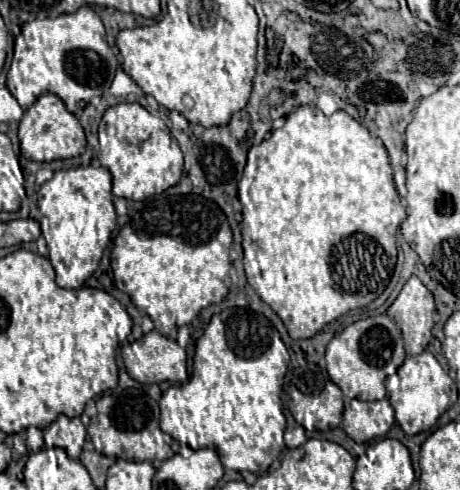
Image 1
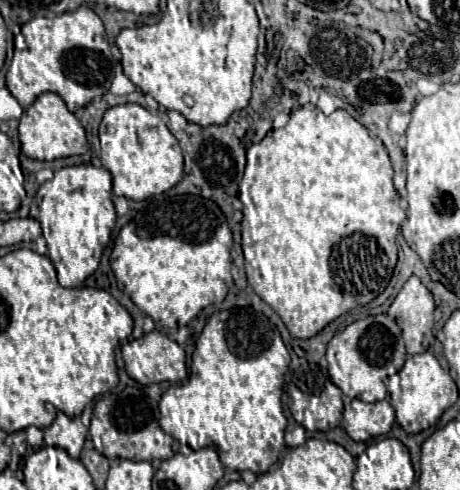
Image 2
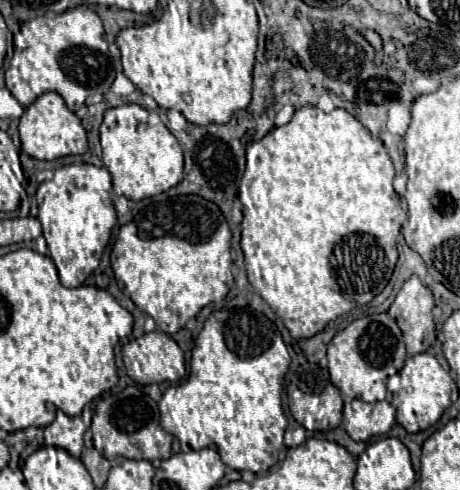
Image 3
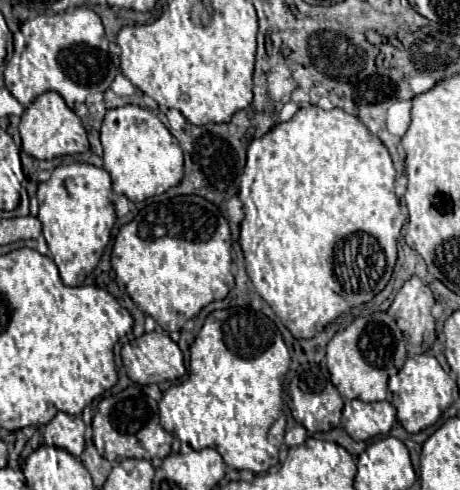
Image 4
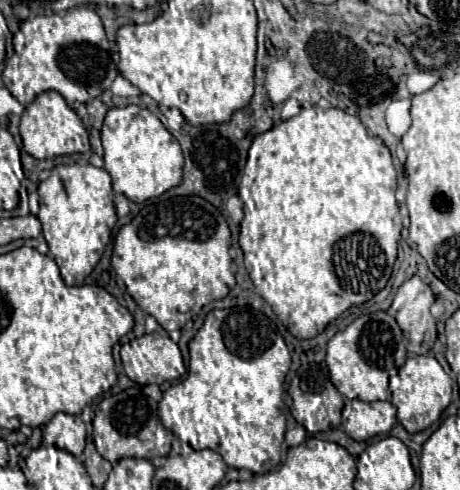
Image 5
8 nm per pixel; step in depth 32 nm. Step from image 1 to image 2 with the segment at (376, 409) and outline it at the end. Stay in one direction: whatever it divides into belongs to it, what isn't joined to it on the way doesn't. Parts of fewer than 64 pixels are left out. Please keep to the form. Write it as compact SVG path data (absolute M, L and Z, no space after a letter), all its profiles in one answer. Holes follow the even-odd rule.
M354 398L344 408L342 428L356 442L366 442L370 438L384 436L390 432L392 424L394 424L394 408L390 406L388 400L368 404Z

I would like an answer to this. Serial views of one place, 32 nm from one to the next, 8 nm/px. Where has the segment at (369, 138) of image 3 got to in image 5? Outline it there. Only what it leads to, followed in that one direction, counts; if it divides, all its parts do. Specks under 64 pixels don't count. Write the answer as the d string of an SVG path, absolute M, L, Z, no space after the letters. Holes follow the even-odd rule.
M306 106L302 108L294 118L280 122L278 126L270 128L268 132L256 136L252 140L252 146L248 150L247 162L242 170L242 180L238 188L238 196L244 202L244 220L240 224L240 248L244 253L244 266L250 274L250 280L256 286L256 292L272 306L280 322L290 330L290 334L298 340L314 338L318 332L322 332L334 318L338 318L342 312L346 312L350 306L358 306L366 300L370 300L374 294L378 294L390 274L396 260L396 248L402 232L402 216L398 210L398 202L394 198L396 190L396 170L392 164L390 150L384 146L384 142L376 136L370 136L366 126L356 118L346 114L340 108L322 110L320 106Z

